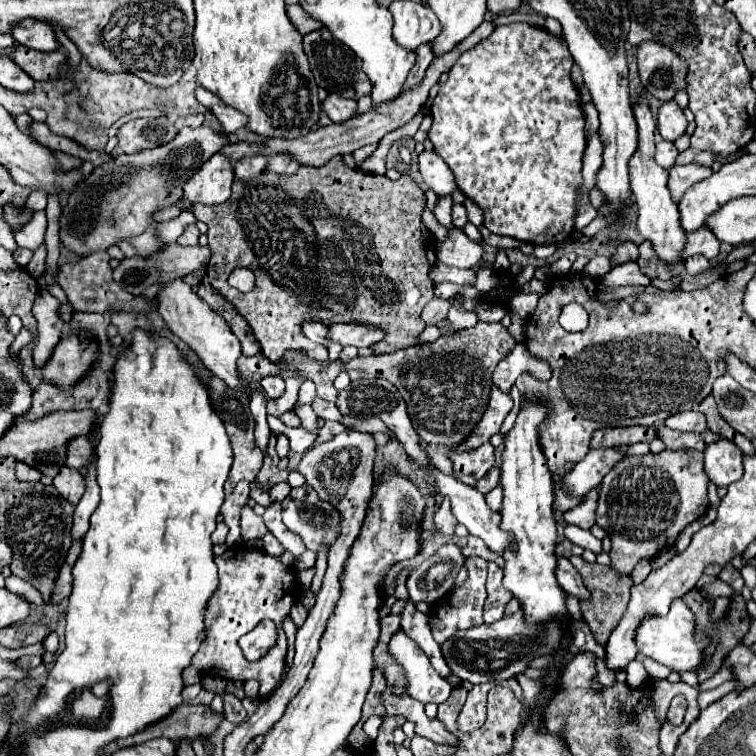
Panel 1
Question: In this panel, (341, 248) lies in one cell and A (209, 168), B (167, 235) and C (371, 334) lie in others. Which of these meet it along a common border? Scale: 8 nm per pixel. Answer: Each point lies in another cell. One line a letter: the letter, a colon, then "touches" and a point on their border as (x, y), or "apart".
A: touches (221, 202)
B: touches (193, 214)
C: touches (366, 324)

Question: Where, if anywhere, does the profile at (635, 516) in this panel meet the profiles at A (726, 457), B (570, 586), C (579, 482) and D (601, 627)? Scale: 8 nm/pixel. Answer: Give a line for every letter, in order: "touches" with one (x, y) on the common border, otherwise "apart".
A: touches (704, 468)
B: apart
C: touches (610, 470)
D: touches (619, 571)

